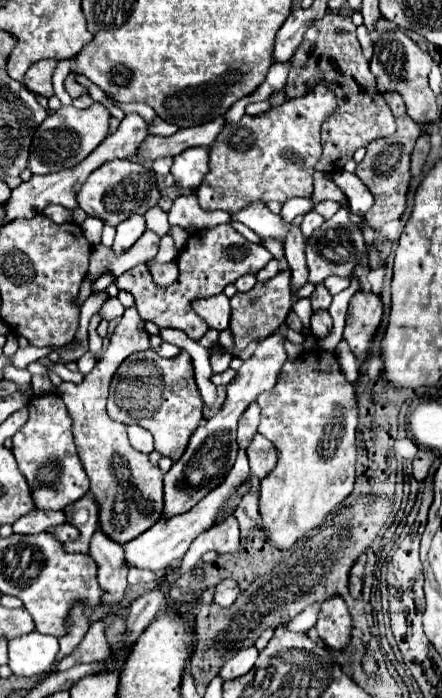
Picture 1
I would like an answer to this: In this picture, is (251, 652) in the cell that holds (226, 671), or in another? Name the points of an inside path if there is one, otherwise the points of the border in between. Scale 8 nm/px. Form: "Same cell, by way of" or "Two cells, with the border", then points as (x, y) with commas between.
Same cell, by way of (227, 667)

